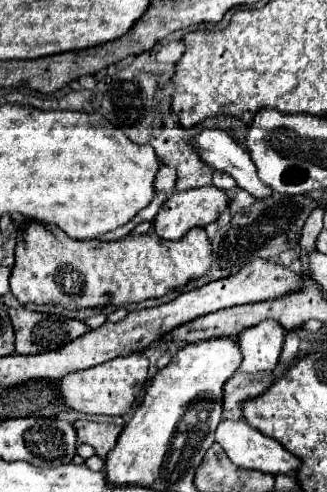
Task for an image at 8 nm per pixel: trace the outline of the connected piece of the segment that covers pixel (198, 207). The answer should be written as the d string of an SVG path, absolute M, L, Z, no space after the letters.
M208 185L208 187L200 187L200 189L188 189L188 191L180 191L174 193L158 211L158 215L154 217L154 233L158 233L164 239L180 239L186 231L190 231L192 227L206 227L208 223L218 221L218 217L228 209L230 197L226 191Z

